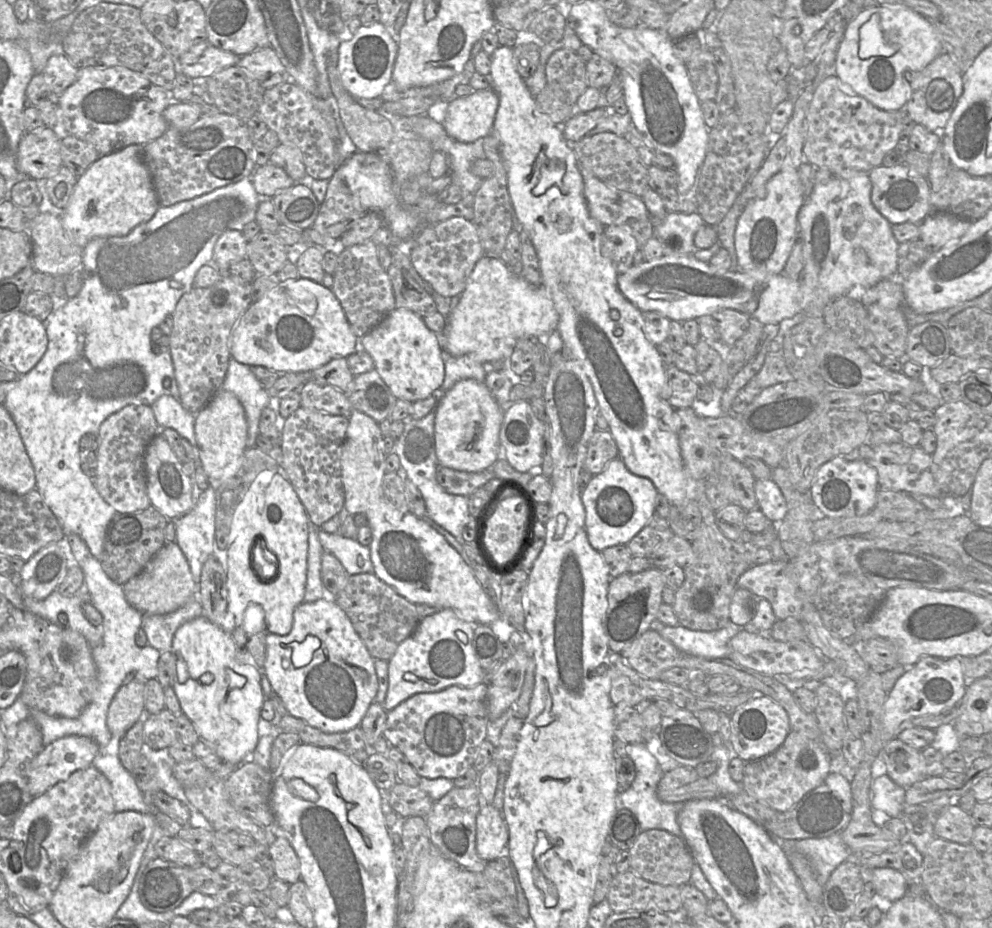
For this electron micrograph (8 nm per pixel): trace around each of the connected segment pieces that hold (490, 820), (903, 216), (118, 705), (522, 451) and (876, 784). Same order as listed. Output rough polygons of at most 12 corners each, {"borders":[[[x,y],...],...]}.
{"borders":[[[483,804],[476,817],[476,851],[490,862],[504,853],[502,813]],[[905,163],[869,171],[871,201],[891,225],[933,211],[927,178]],[[145,682],[115,693],[106,718],[121,739],[144,716]],[[529,401],[504,411],[499,441],[515,470],[542,465],[544,424]],[[887,774],[872,782],[872,807],[901,815],[906,790]]]}

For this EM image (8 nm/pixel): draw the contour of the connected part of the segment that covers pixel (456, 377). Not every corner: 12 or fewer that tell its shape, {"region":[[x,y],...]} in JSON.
{"region":[[444,350],[445,378],[436,394],[443,396],[465,379],[485,382],[489,365],[468,354]]}

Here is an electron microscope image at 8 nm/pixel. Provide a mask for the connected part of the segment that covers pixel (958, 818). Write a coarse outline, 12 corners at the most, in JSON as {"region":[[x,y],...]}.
{"region":[[957,803],[934,824],[937,837],[971,844],[976,824]]}

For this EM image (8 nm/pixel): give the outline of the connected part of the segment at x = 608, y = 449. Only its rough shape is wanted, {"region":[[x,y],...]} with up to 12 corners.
{"region":[[596,430],[584,468],[594,476],[619,452],[608,430]]}

